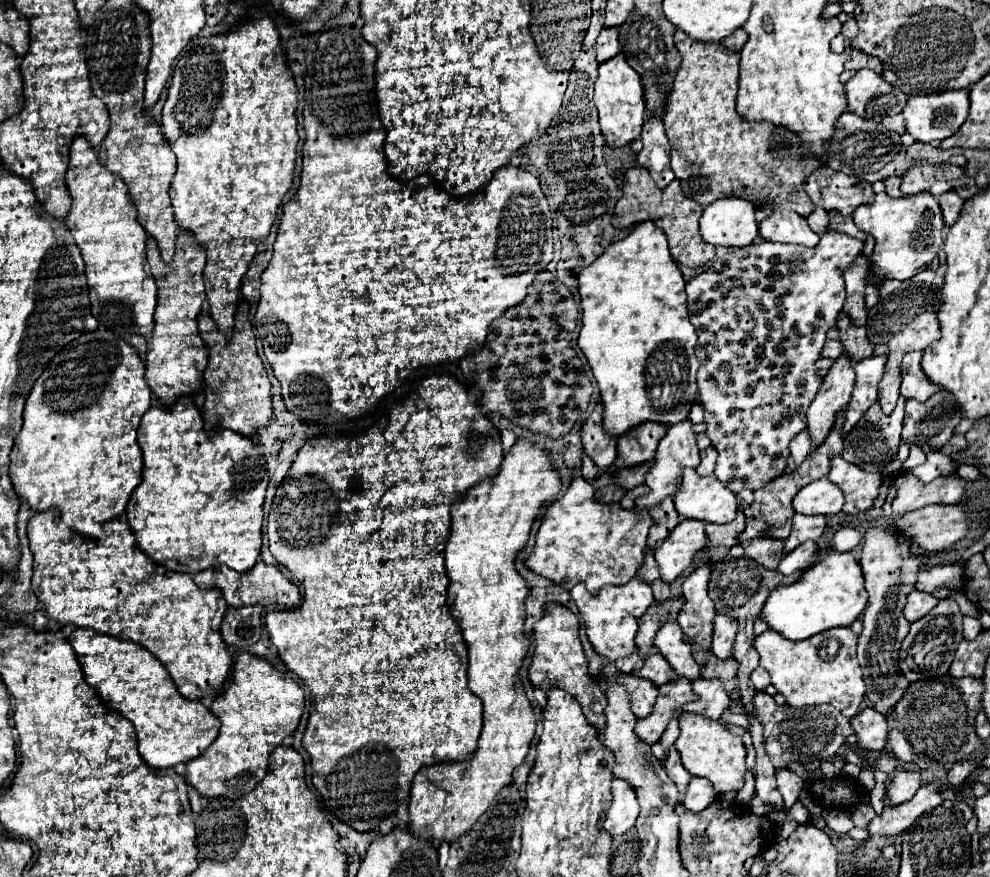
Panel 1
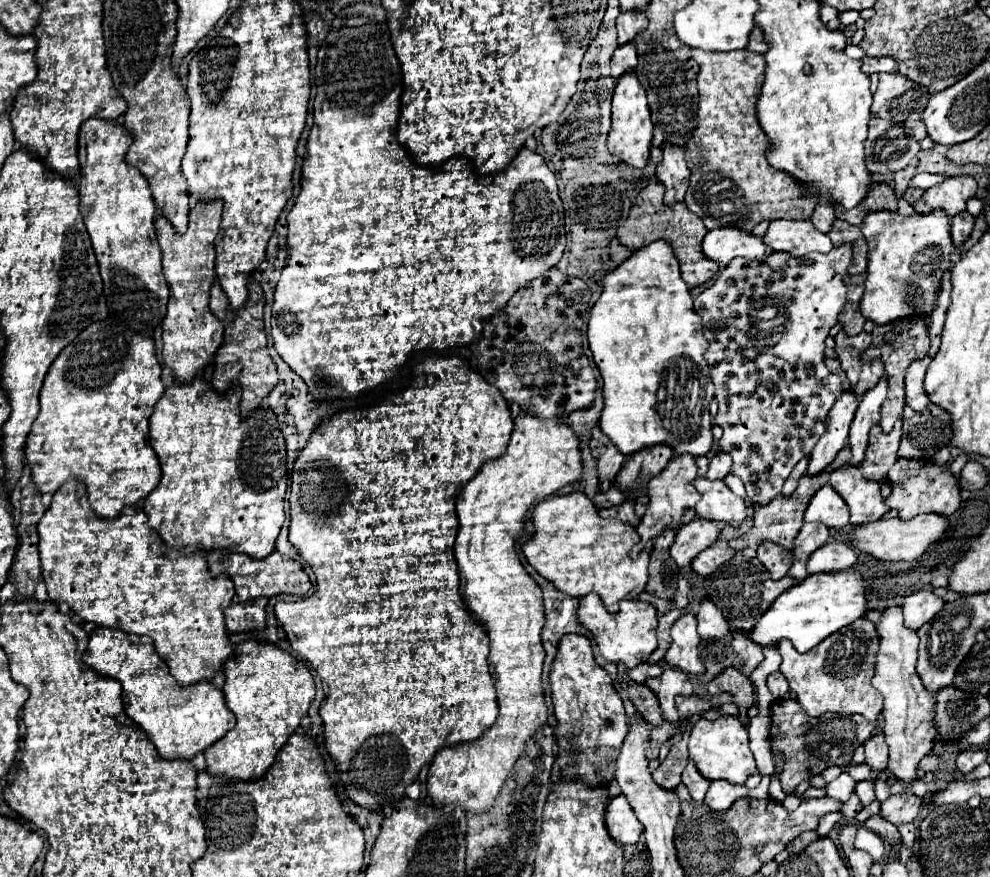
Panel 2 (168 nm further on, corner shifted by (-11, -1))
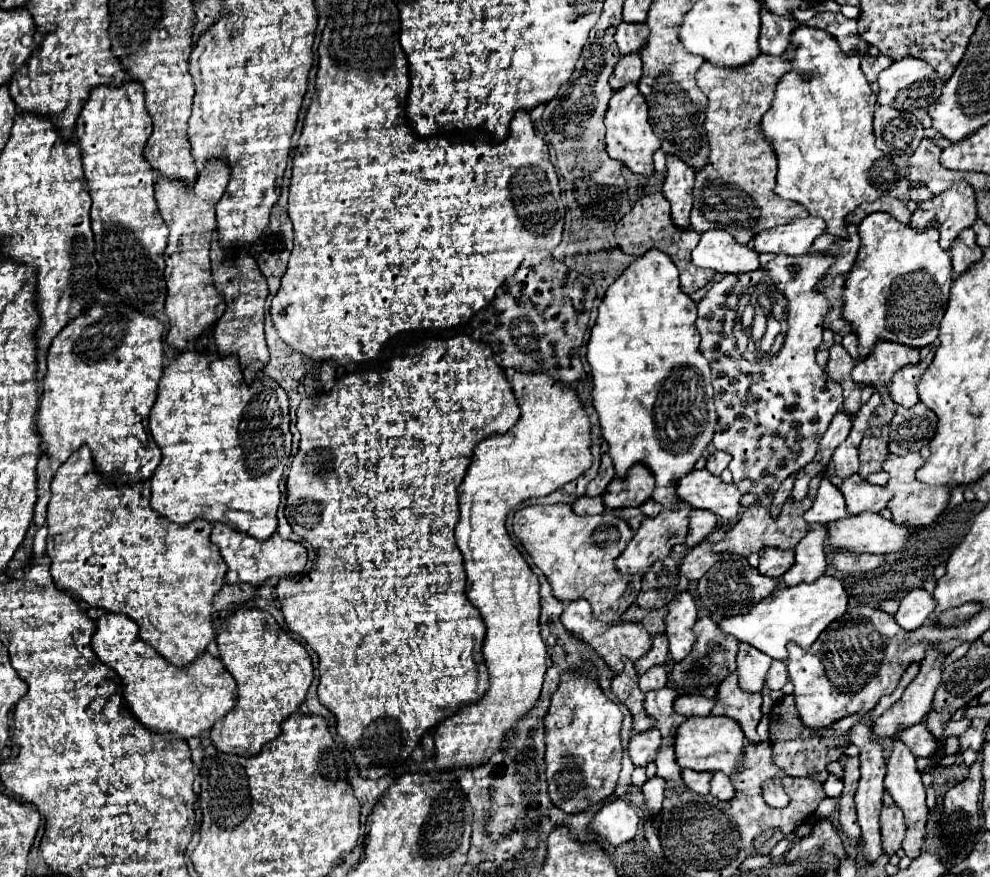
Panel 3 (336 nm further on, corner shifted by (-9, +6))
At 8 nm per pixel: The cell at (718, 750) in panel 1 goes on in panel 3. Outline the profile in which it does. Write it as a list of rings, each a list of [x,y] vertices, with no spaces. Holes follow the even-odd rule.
[[[689,717],[679,729],[675,739],[675,757],[681,767],[689,767],[693,771],[723,771],[725,775],[735,775],[741,769],[741,759],[745,757],[745,735],[741,725],[733,723],[733,719],[725,717]]]

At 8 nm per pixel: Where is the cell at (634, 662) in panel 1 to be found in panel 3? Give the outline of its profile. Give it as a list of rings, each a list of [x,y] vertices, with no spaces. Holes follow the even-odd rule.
[[[665,665],[651,667],[649,671],[645,671],[645,675],[639,677],[639,689],[643,693],[647,693],[651,689],[657,689],[657,687],[663,687],[663,683],[667,683],[667,669],[665,669]]]

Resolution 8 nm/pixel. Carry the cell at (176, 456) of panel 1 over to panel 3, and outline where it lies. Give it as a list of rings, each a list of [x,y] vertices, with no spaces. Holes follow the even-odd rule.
[[[181,352],[163,371],[159,395],[149,415],[149,431],[163,453],[161,465],[151,477],[153,511],[175,525],[189,525],[195,519],[225,523],[249,533],[257,541],[269,539],[277,531],[279,483],[291,457],[289,401],[279,383],[269,377],[257,377],[253,385],[245,385],[236,355],[219,357],[216,352]]]

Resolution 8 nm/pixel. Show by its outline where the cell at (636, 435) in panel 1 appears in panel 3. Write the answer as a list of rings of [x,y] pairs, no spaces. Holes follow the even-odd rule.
[[[635,463],[625,477],[613,479],[605,491],[607,507],[639,507],[655,489],[655,475],[643,465]]]

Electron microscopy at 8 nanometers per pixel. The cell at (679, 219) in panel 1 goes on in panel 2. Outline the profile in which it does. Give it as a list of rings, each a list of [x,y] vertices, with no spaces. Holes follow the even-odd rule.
[[[651,182],[645,190],[641,190],[635,206],[629,212],[629,218],[617,228],[617,240],[631,252],[641,250],[643,246],[651,244],[653,240],[665,240],[667,244],[671,244],[675,248],[673,254],[677,256],[679,266],[681,266],[681,278],[691,288],[709,282],[719,270],[717,262],[703,258],[703,252],[699,250],[705,234],[707,234],[707,228],[703,226],[703,222],[699,222],[699,218],[695,218],[695,214],[691,214],[687,210],[685,204],[679,202],[673,208],[667,208],[663,204],[663,186],[659,186],[659,182]]]

